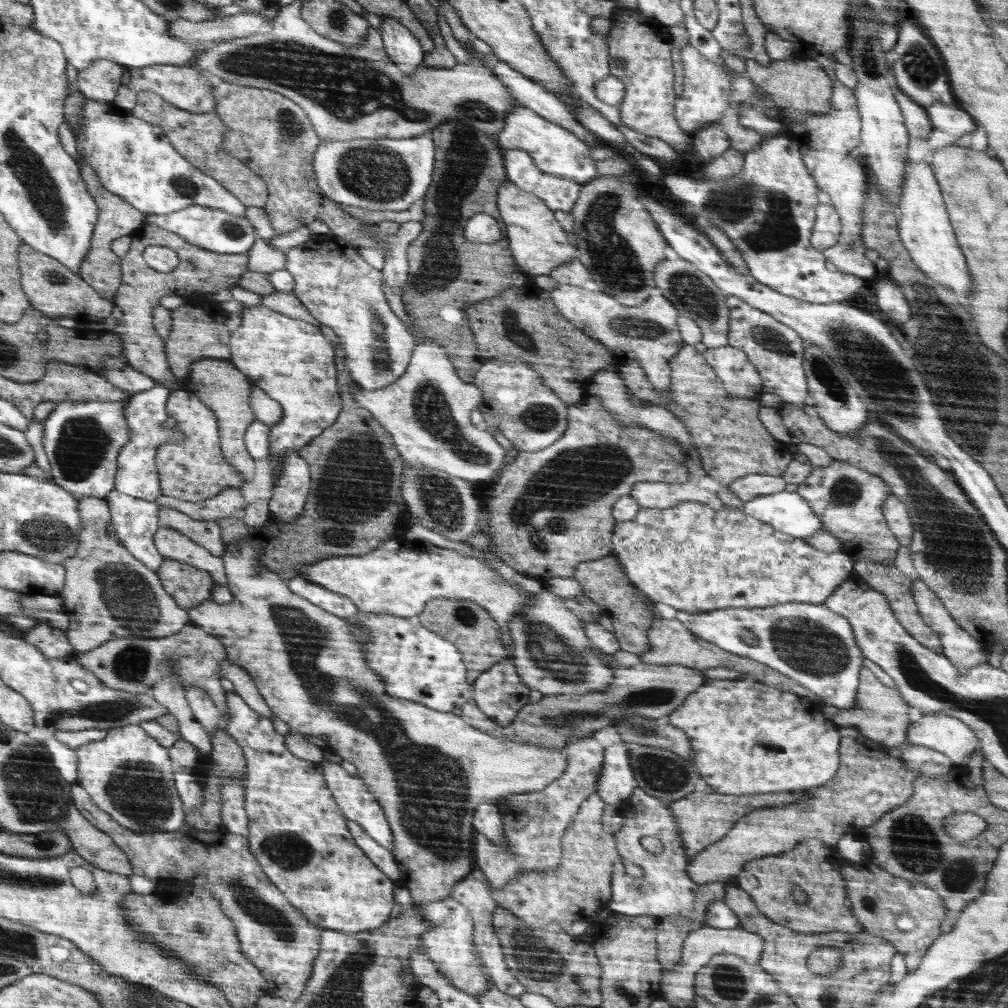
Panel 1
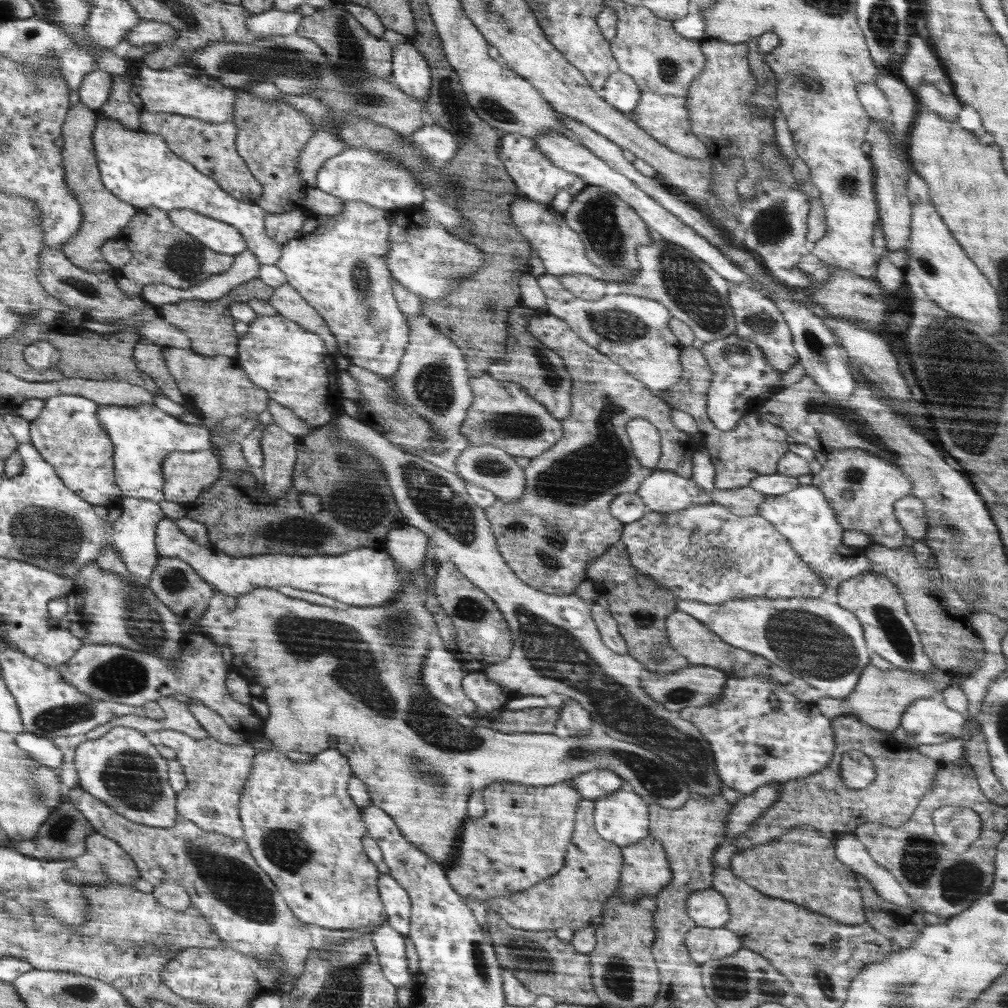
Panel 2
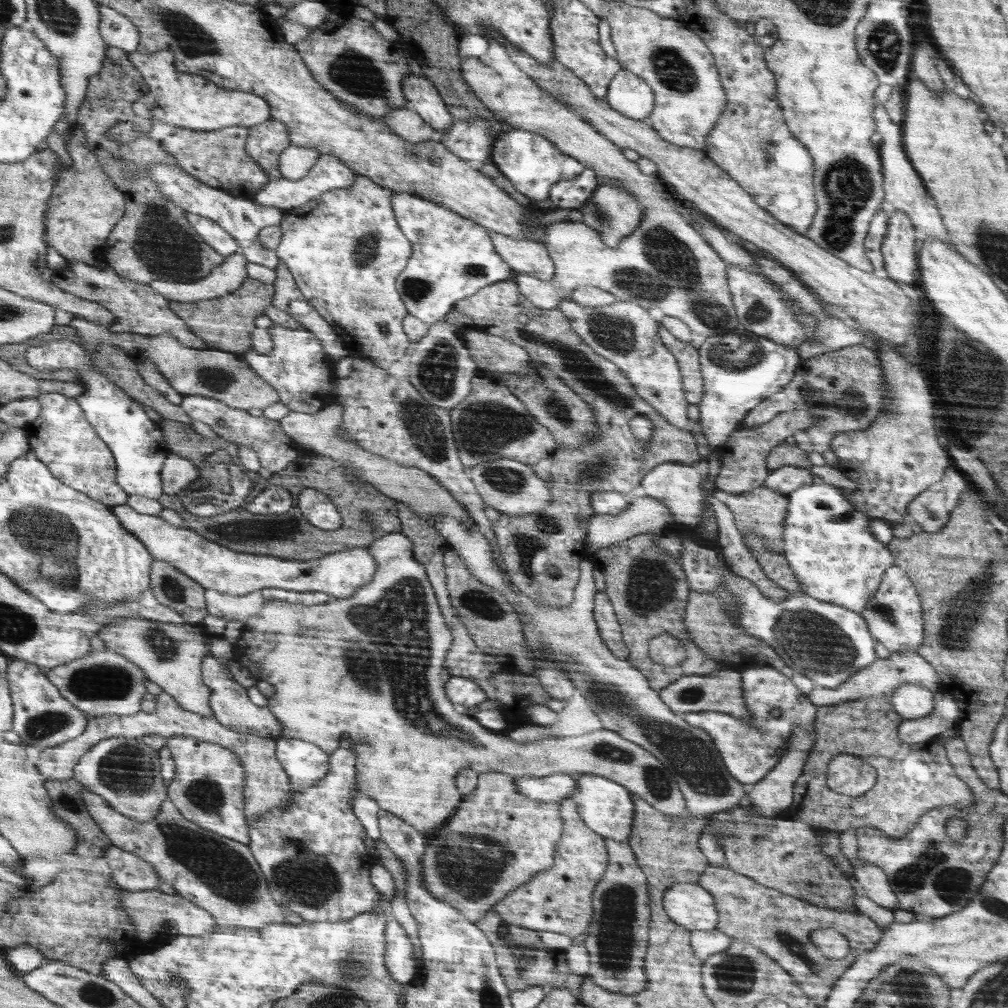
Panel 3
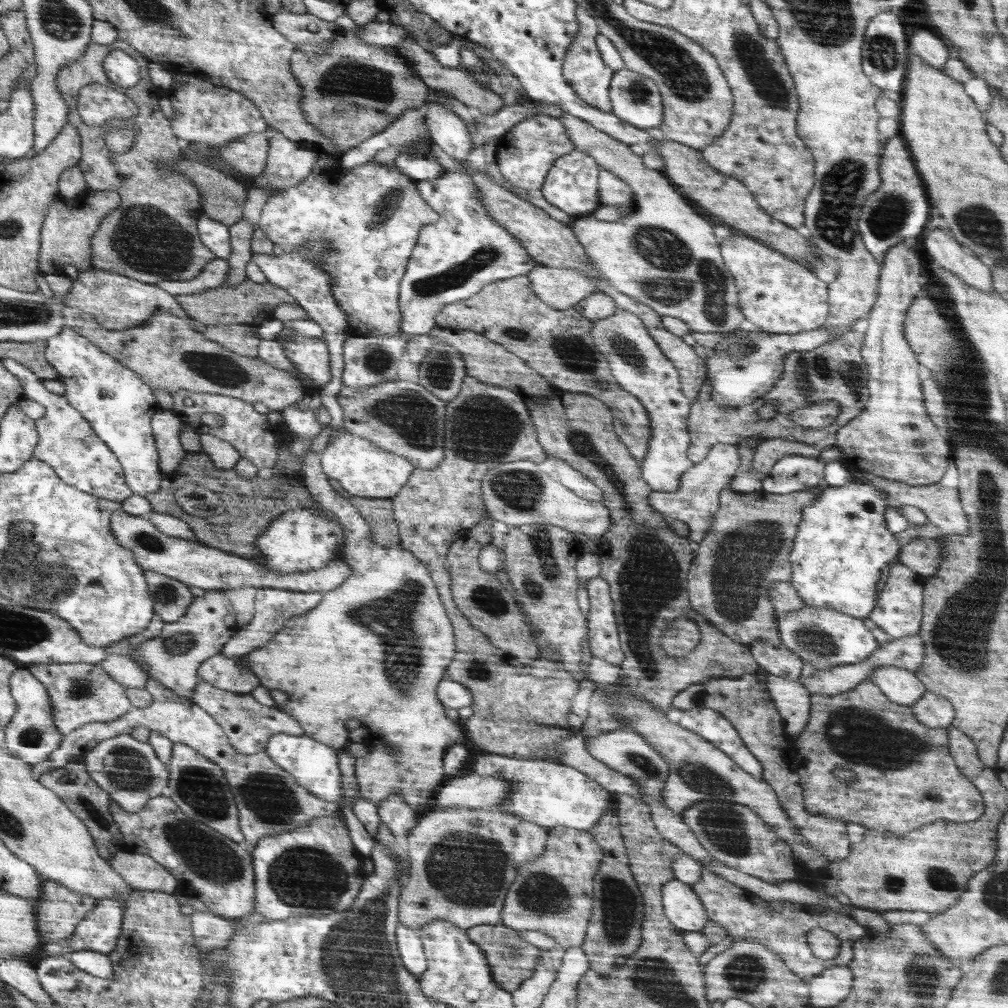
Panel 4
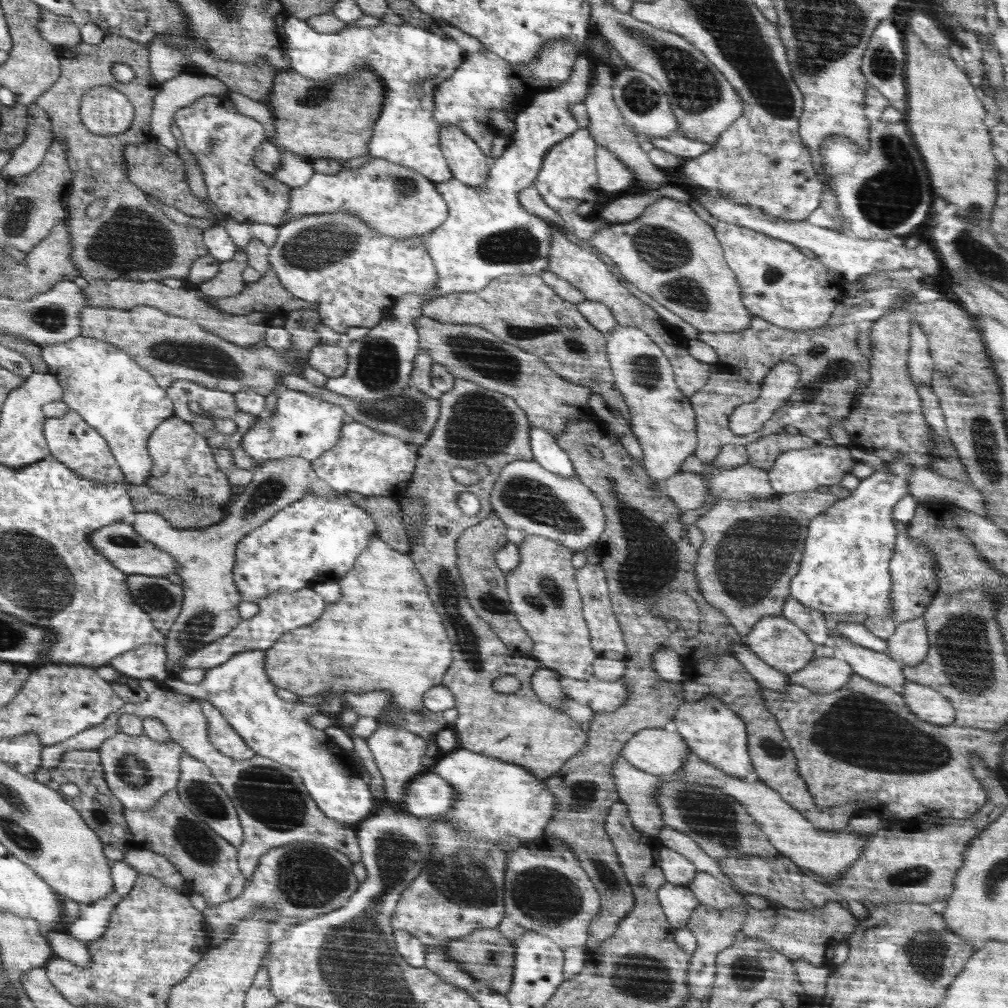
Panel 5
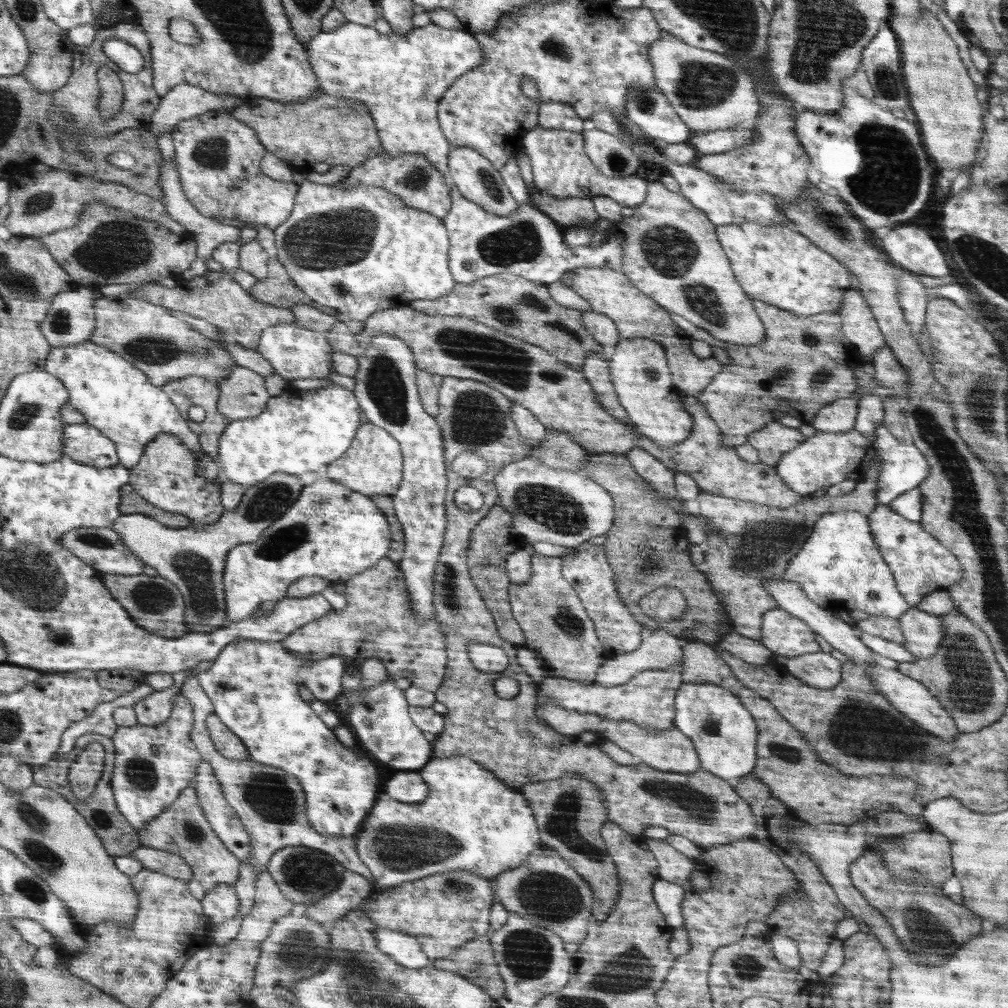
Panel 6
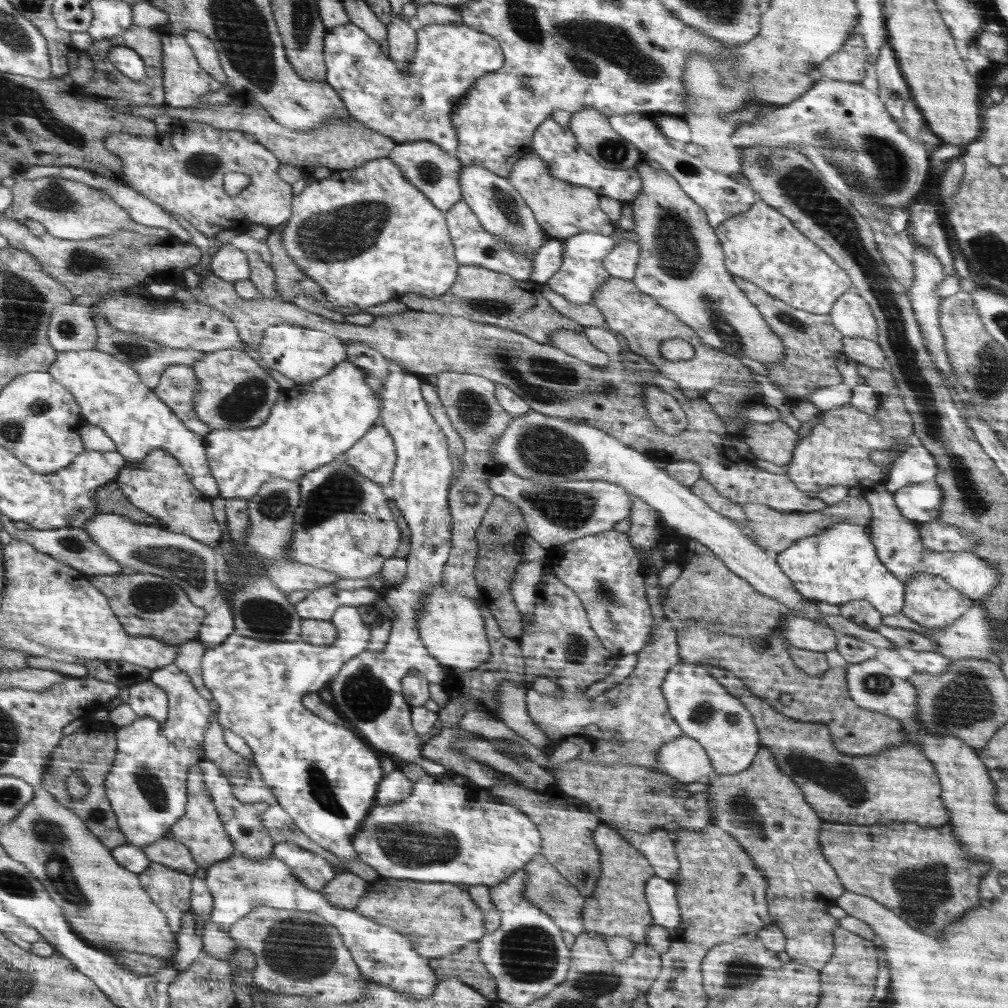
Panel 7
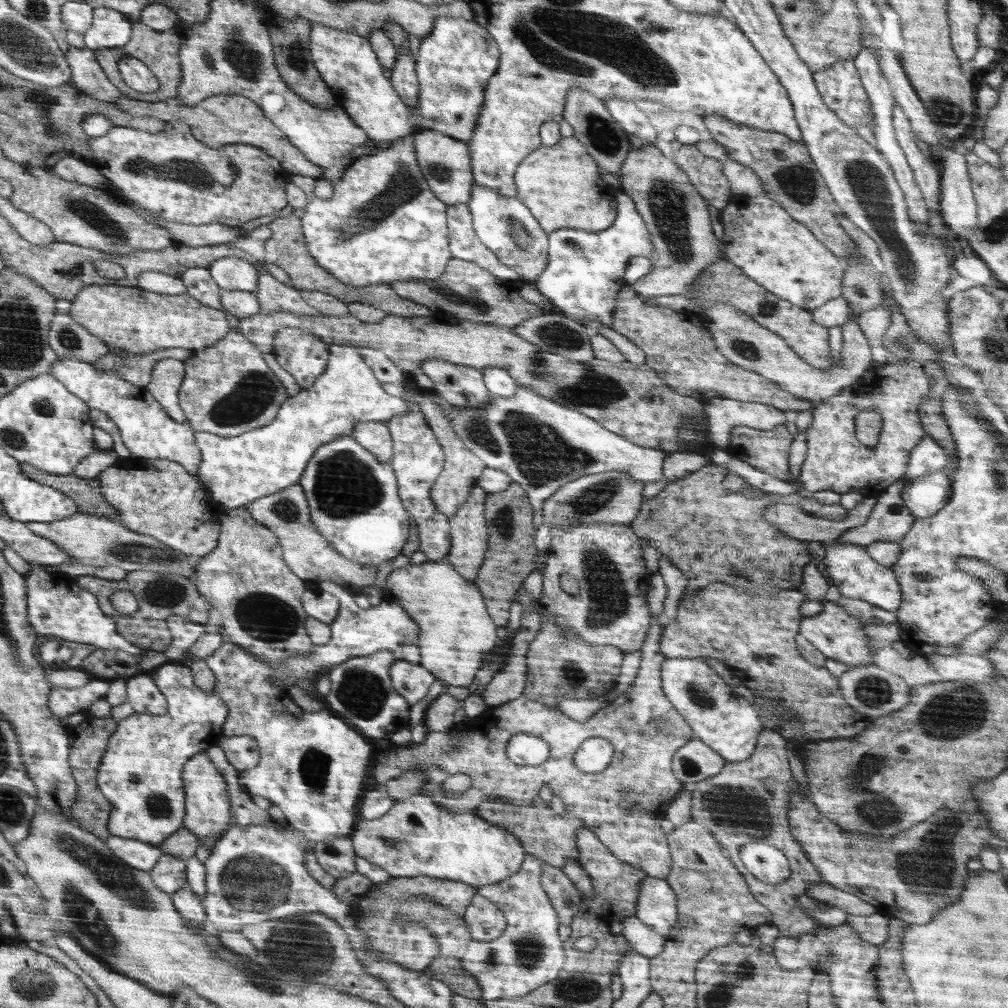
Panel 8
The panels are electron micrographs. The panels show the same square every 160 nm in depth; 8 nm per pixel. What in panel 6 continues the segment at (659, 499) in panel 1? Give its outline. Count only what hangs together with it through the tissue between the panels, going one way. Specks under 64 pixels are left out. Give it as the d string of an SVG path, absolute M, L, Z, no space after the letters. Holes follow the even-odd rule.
M622 338L608 361L619 404L637 431L652 439L661 449L676 446L690 436L694 419L685 407L683 393L672 382L665 350L659 343L646 338Z

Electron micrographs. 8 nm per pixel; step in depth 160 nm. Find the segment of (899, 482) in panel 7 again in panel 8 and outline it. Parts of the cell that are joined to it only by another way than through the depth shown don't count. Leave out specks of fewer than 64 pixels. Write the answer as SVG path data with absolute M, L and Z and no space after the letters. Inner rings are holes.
M925 434L911 450L905 476L902 476L902 479L908 481L942 470L951 460L953 460L951 454L931 436Z

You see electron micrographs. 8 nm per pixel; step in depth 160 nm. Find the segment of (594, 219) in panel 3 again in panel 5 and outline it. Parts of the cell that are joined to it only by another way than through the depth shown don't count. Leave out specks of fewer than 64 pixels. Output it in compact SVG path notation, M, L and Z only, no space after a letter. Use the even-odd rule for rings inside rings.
M597 146L595 167L600 188L611 197L627 194L636 182L632 170L606 147Z

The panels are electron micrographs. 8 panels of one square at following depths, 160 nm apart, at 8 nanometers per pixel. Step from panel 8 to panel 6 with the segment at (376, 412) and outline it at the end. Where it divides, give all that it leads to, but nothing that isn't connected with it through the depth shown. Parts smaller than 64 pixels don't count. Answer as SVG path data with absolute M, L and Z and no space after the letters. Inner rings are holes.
M333 382L326 388L318 390L300 390L288 384L285 392L272 398L271 405L258 417L230 421L223 430L219 438L216 460L222 464L224 478L247 487L267 480L276 472L298 476L305 487L320 479L328 479L328 465L348 450L354 435L363 423L361 418L363 412L355 396L354 392Z

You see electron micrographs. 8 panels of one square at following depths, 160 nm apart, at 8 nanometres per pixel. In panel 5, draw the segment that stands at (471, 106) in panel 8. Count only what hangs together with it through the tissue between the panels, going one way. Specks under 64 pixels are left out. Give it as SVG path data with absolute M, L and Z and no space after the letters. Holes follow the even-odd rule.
M288 16L285 20L284 37L286 38L288 54L291 58L290 66L296 73L312 80L336 80L352 71L370 69L381 78L387 90L386 102L383 104L382 114L375 125L373 137L369 142L369 154L375 159L386 159L402 166L418 171L432 182L450 181L454 175L448 166L446 156L440 142L440 126L435 121L435 90L444 81L455 74L463 65L467 53L450 37L441 37L431 33L428 29L408 23L393 25L382 23L376 27L358 27L347 25L346 28L335 33L322 34L314 30L308 23Z

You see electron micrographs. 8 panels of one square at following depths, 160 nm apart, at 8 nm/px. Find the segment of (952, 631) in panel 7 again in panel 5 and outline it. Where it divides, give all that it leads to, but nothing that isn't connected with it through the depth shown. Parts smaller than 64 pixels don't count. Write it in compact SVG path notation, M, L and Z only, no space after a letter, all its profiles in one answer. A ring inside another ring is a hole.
M923 617L915 618L897 625L894 634L886 639L886 653L905 665L918 665L927 655L929 640Z

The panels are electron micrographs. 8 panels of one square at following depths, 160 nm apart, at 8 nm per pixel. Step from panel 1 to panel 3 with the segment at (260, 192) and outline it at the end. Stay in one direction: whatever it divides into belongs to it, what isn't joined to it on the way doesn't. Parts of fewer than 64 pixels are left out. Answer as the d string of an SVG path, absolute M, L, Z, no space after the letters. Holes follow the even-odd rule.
M151 117L150 120L153 122L153 128L148 132L149 137L172 153L179 166L200 182L218 187L228 194L250 199L269 181L269 176L261 169L259 162L246 152L245 144L249 130L245 126L199 130L153 120Z

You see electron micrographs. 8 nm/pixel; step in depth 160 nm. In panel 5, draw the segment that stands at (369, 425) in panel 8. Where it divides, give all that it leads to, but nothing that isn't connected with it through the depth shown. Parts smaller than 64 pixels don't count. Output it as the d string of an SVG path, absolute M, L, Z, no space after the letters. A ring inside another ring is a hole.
M346 420L340 428L336 446L312 462L317 478L334 490L357 492L366 496L385 496L398 500L405 494L415 471L418 453L398 437L372 430L361 422Z

